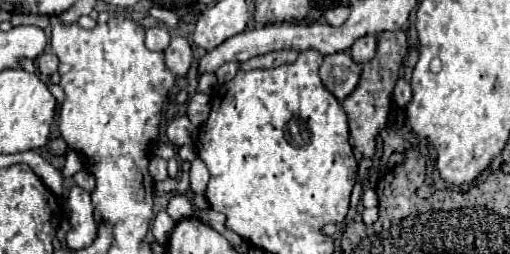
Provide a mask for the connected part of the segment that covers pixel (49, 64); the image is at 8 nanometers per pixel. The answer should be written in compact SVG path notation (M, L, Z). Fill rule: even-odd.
M42 53L38 57L38 69L42 77L50 77L58 69L58 57L54 53Z

